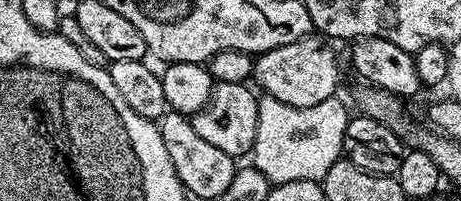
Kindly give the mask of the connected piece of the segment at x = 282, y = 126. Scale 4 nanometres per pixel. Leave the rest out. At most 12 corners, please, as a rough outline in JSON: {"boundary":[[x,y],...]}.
{"boundary":[[264,95],[250,152],[272,185],[320,183],[344,155],[340,97]]}

